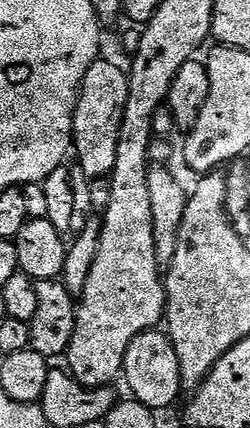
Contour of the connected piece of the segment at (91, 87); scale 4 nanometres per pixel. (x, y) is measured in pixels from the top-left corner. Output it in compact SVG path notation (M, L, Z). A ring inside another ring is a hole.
M98 60L86 72L84 83L80 89L80 98L76 101L76 111L72 121L72 140L74 154L80 157L79 169L91 180L111 175L116 157L118 156L118 140L120 139L121 122L124 119L126 100L129 99L129 80L124 68L115 66L112 62Z

